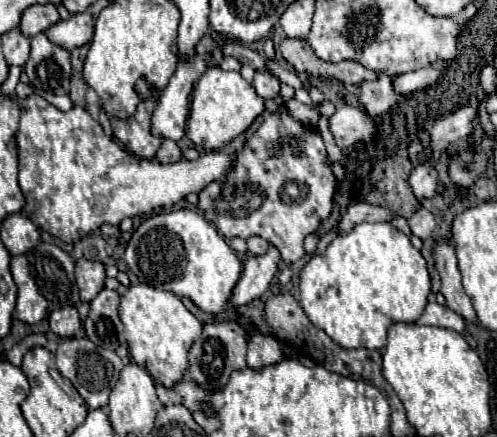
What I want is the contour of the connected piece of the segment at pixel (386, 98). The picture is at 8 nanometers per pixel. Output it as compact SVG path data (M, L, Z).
M379 74L379 80L369 84L359 84L359 104L363 110L371 116L383 116L395 106L395 90L393 90L393 78Z

